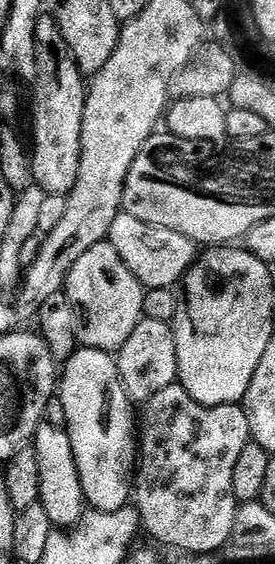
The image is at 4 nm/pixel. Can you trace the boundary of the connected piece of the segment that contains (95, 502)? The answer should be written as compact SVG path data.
M75 352L65 361L60 376L60 399L87 505L96 512L119 512L131 503L136 488L140 440L136 435L136 408L122 384L117 359L109 352Z

